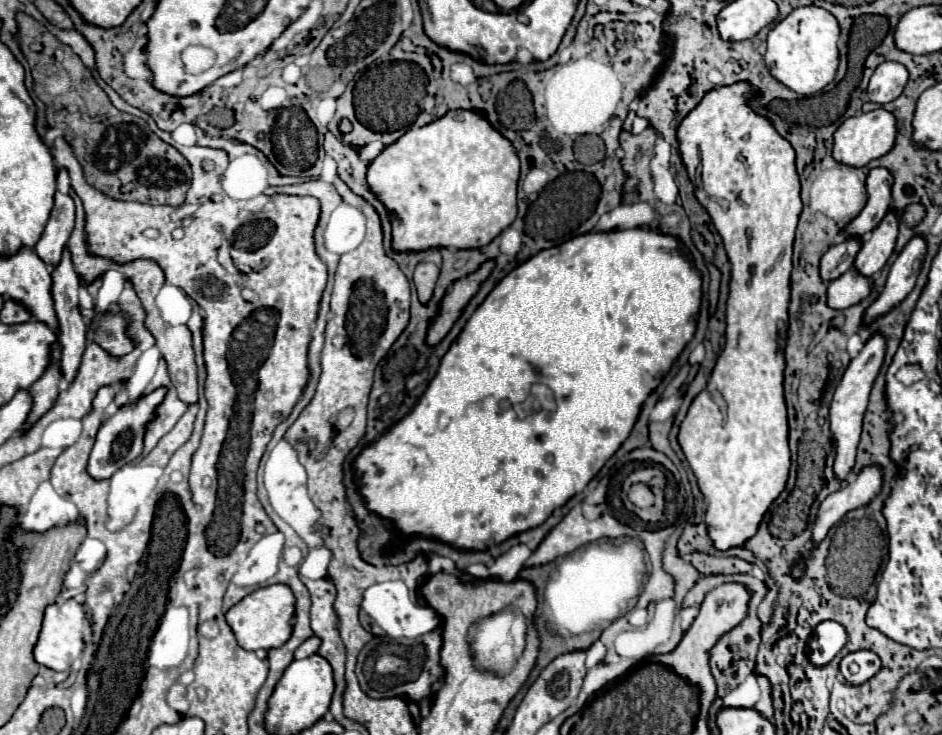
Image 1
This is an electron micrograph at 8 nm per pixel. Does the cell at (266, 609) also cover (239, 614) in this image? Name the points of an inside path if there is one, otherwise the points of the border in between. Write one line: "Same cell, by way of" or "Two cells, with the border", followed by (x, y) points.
Same cell, by way of (254, 619)

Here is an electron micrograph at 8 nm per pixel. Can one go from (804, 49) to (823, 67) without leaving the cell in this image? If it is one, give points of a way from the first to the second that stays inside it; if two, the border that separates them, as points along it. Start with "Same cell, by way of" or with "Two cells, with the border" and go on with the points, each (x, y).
Same cell, by way of (814, 56)

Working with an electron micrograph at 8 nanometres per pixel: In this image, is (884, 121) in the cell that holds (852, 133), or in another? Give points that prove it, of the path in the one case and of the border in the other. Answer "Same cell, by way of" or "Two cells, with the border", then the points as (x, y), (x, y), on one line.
Same cell, by way of (867, 127)

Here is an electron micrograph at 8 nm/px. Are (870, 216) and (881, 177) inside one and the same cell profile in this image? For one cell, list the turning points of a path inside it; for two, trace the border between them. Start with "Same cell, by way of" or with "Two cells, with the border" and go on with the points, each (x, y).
Same cell, by way of (875, 196)

